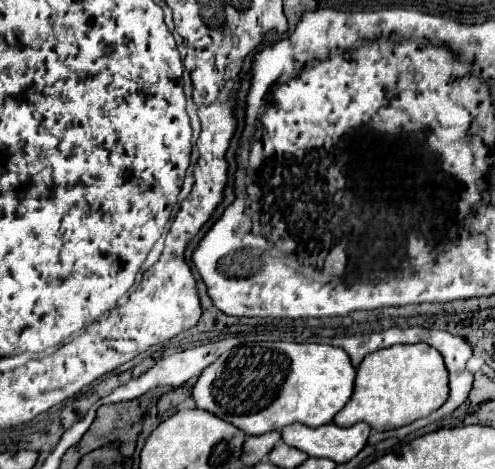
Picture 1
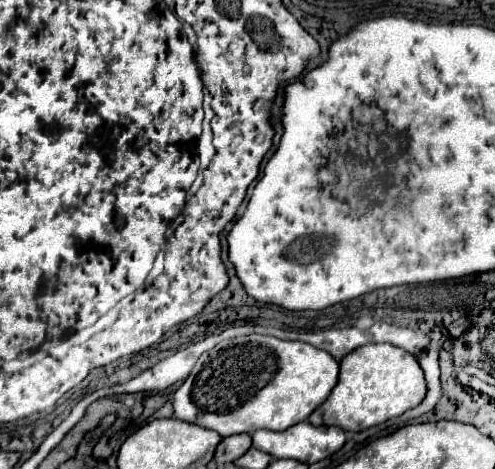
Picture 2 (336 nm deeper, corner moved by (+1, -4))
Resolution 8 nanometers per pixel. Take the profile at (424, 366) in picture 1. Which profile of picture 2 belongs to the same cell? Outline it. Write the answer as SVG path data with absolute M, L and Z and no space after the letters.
M366 344L362 348L356 348L348 356L344 356L344 360L340 362L338 384L334 386L328 400L316 412L312 412L308 420L316 426L338 426L338 428L344 428L346 432L368 430L374 424L382 424L390 418L404 414L406 410L416 408L424 400L426 392L428 392L428 386L424 380L424 370L420 368L418 360L412 354L392 344Z

